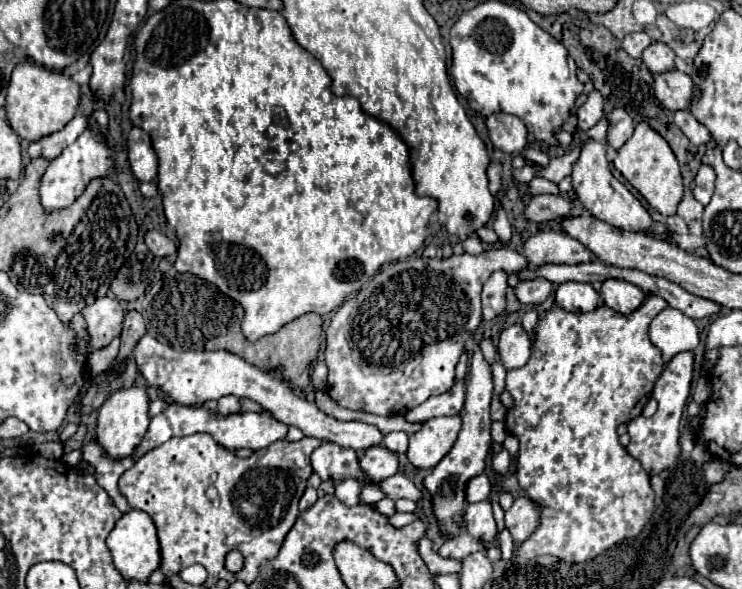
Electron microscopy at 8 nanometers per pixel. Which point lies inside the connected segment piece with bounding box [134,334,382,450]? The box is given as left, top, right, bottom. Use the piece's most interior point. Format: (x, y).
(191, 379)

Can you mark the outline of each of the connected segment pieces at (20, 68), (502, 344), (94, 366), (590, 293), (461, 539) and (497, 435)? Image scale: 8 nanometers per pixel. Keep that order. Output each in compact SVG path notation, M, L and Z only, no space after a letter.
M20 62L12 72L6 96L6 114L12 130L30 142L62 130L76 114L80 100L80 86L58 70L48 70L34 62Z
M514 324L506 330L502 330L500 342L498 342L498 354L500 354L500 364L506 370L522 368L528 362L530 338L520 324Z
M116 336L106 348L96 350L96 352L92 352L92 354L88 356L88 372L90 372L90 376L96 376L96 374L104 372L104 370L110 366L110 362L112 362L112 360L116 358L116 354L118 354L118 346L120 346L120 338Z
M564 282L556 290L556 304L568 312L592 312L600 304L600 294L592 284Z
M460 532L458 536L446 540L438 554L444 556L444 558L454 558L454 560L462 560L464 556L472 554L472 552L478 552L480 550L480 544L468 534L468 532Z
M495 421L491 424L491 438L493 442L503 444L508 432L504 421Z

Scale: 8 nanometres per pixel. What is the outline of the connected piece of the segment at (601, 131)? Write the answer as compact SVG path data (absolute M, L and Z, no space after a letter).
M600 120L592 130L588 130L588 132L582 134L582 136L586 136L586 138L582 138L582 142L586 142L588 138L594 138L594 140L606 144L606 120Z

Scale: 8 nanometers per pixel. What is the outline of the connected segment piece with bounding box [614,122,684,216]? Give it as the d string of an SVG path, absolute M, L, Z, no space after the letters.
M640 122L632 134L632 138L618 150L614 158L614 168L646 198L646 202L656 208L660 214L676 214L676 206L682 200L682 176L676 162L676 156L672 154L668 142L660 138L646 122Z

